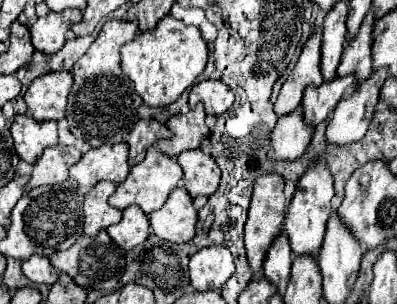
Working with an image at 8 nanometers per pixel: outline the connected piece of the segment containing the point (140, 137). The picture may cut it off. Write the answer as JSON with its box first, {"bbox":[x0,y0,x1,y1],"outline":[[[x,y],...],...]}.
{"bbox":[128,119,172,166],"outline":[[[155,119],[138,120],[130,132],[130,138],[128,138],[128,146],[130,146],[128,164],[134,166],[134,164],[142,162],[146,156],[146,150],[150,146],[154,146],[160,139],[171,137],[172,133],[165,124]]]}

